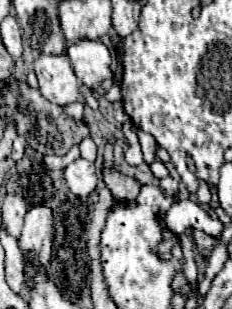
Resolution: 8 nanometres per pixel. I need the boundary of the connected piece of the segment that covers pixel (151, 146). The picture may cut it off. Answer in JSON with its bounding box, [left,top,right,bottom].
[135,127,159,165]

